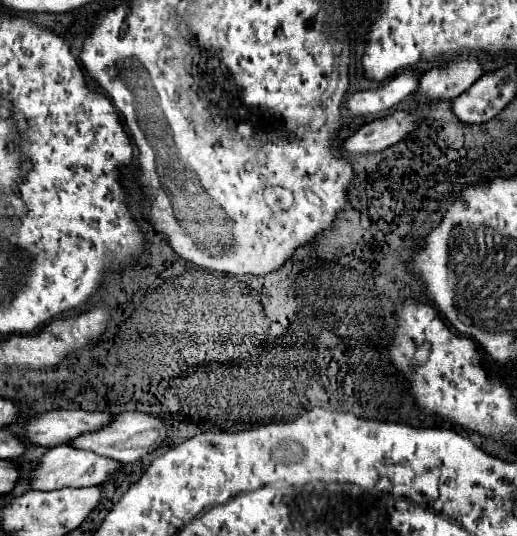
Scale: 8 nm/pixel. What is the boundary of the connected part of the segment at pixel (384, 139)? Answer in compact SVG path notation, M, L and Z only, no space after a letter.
M396 111L386 119L372 121L360 127L354 135L350 135L342 143L342 149L346 153L362 153L362 155L384 151L392 143L398 143L412 127L416 127L416 123L418 123L418 115Z

